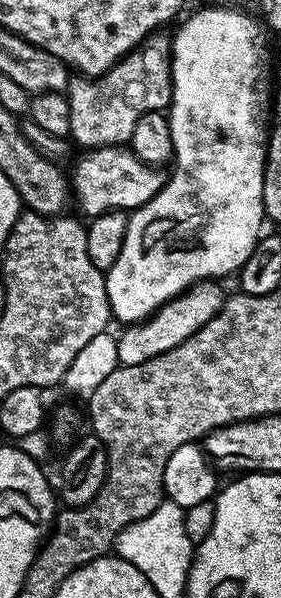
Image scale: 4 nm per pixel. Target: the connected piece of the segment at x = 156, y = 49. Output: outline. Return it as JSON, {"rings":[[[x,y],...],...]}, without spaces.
{"rings":[[[154,35],[141,47],[117,61],[100,77],[78,75],[68,86],[71,109],[69,136],[75,142],[94,141],[99,146],[129,142],[132,127],[142,113],[162,111],[170,104],[170,55],[172,41],[169,36]]]}

